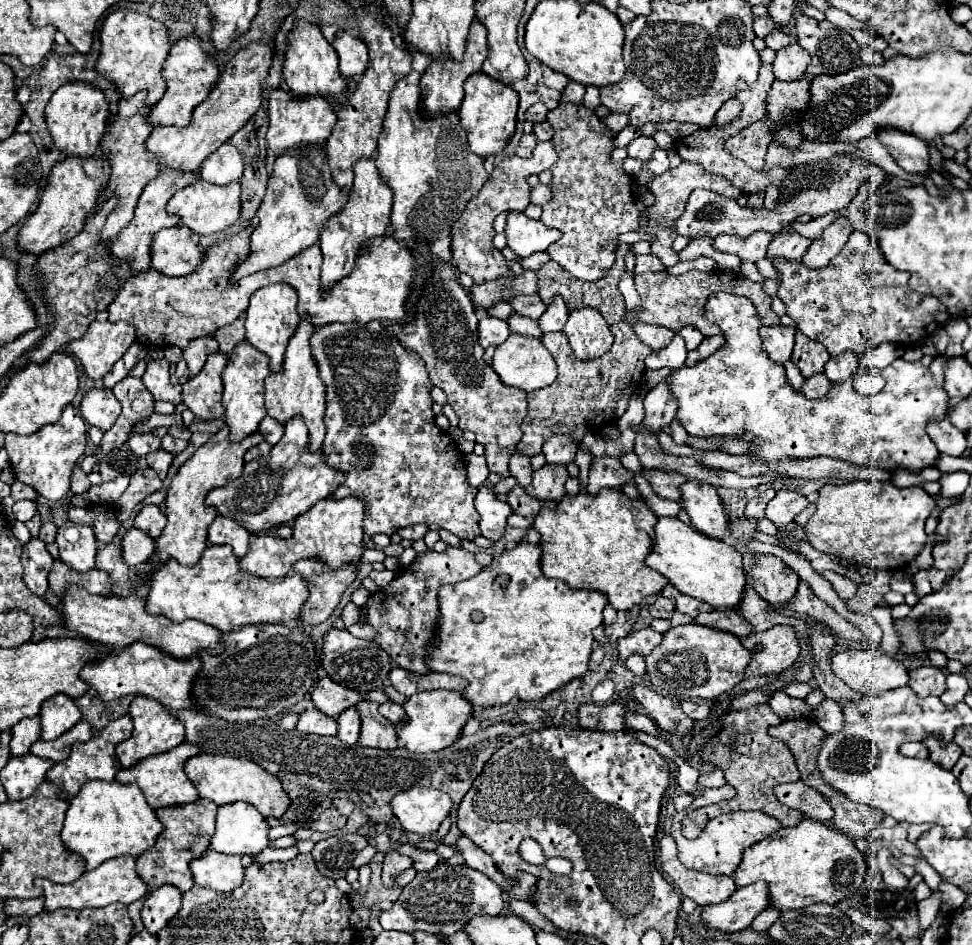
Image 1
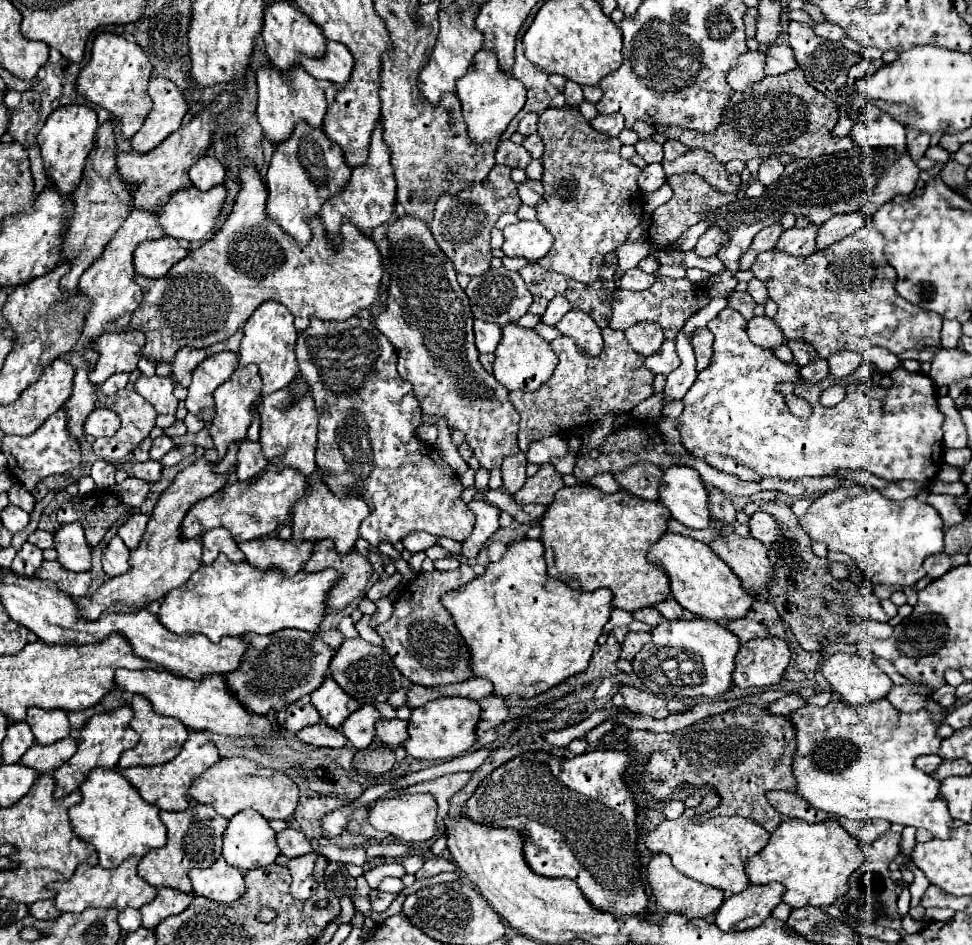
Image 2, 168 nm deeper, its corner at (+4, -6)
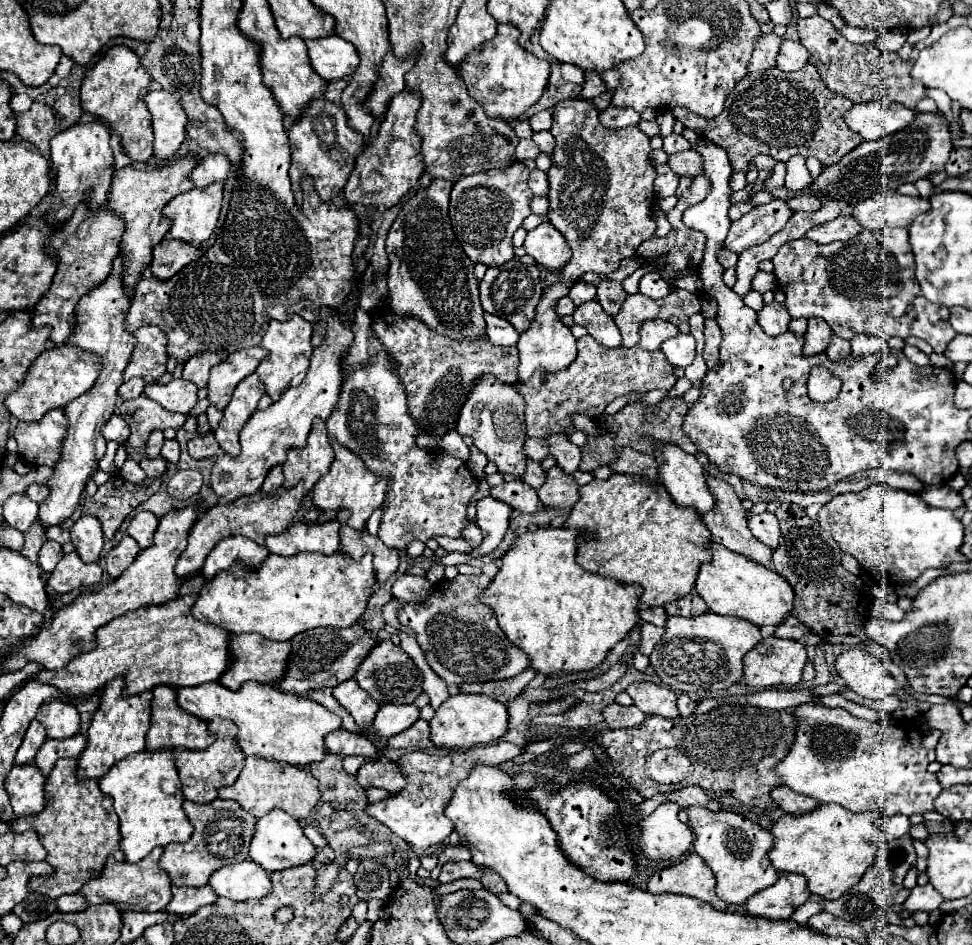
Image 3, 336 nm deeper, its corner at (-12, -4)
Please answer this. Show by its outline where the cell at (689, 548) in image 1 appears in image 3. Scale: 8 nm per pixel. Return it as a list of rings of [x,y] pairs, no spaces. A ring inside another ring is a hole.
[[[708,543],[708,549],[712,553],[712,561],[702,563],[696,579],[696,591],[702,595],[708,609],[716,615],[734,615],[746,619],[758,627],[780,625],[782,619],[792,611],[792,587],[788,587],[788,583],[776,575],[776,571],[732,553],[718,543]]]

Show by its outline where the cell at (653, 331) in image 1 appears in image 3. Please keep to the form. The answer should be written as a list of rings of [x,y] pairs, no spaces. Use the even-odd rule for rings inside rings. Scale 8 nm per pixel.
[[[652,319],[652,321],[644,321],[644,325],[640,327],[640,347],[646,351],[656,351],[660,349],[660,345],[670,339],[680,335],[678,327],[668,323],[668,321],[660,321],[660,319]]]

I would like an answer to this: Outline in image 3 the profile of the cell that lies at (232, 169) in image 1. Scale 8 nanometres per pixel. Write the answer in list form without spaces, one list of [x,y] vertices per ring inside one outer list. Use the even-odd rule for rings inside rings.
[[[208,153],[206,157],[202,157],[200,165],[190,173],[190,179],[192,179],[194,187],[206,187],[210,183],[226,181],[230,171],[232,171],[232,163],[226,155]]]

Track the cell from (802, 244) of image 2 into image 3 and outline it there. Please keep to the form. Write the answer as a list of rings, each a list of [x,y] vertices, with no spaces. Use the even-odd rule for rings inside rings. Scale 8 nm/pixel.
[[[840,215],[838,219],[832,219],[830,223],[822,223],[820,227],[814,227],[804,237],[814,239],[814,243],[826,245],[832,241],[852,239],[856,233],[860,233],[860,225],[850,215]]]

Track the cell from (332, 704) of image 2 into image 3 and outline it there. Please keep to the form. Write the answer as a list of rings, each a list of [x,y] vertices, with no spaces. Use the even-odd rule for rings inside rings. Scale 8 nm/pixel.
[[[348,679],[348,681],[340,683],[338,687],[332,689],[332,695],[354,717],[356,725],[362,731],[370,729],[380,705],[374,699],[370,699],[364,689],[360,689],[356,679]]]

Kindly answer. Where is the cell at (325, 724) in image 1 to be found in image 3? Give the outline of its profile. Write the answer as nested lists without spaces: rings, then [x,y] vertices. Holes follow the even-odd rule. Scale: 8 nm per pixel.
[[[346,729],[332,731],[324,737],[326,749],[340,753],[340,755],[366,755],[366,757],[376,757],[378,749],[374,743],[362,735],[362,733],[350,733]]]

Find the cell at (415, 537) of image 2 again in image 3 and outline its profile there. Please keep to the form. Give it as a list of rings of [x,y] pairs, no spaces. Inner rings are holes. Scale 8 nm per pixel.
[[[434,537],[438,541],[440,547],[444,547],[446,551],[462,551],[462,553],[468,553],[472,551],[472,547],[464,541],[464,539],[452,539],[452,537]]]

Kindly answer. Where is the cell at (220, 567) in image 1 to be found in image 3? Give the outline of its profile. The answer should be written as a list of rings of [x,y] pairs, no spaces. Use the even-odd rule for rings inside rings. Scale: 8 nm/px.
[[[298,553],[292,557],[268,555],[266,561],[256,569],[248,569],[242,561],[236,561],[232,569],[218,573],[214,579],[206,581],[200,587],[198,599],[192,605],[192,615],[198,621],[218,625],[230,633],[258,633],[266,639],[288,641],[296,633],[314,629],[314,627],[350,627],[366,609],[368,597],[374,593],[374,569],[372,555],[366,553],[360,561],[350,559],[348,555],[320,555],[320,553]]]

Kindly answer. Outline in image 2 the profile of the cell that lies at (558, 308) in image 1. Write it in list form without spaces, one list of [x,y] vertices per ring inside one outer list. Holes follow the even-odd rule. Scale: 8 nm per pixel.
[[[554,297],[550,301],[546,313],[542,315],[542,321],[548,323],[548,325],[556,325],[562,319],[562,315],[566,315],[570,309],[572,309],[572,305],[570,305],[570,301],[566,297]]]

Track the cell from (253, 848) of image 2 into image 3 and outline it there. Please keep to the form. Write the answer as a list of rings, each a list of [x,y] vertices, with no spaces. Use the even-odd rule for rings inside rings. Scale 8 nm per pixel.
[[[272,809],[268,815],[264,815],[256,821],[256,835],[252,837],[252,843],[250,843],[250,859],[254,863],[258,863],[260,867],[264,867],[268,873],[304,865],[314,859],[314,851],[316,851],[314,845],[302,833],[300,823],[292,815],[288,815],[280,809]]]

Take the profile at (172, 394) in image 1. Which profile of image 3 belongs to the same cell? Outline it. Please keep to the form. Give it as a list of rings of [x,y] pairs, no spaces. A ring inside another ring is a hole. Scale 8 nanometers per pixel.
[[[172,379],[168,385],[148,383],[144,387],[144,395],[152,401],[160,403],[164,409],[188,415],[188,411],[196,405],[196,391],[198,387],[184,379]]]

